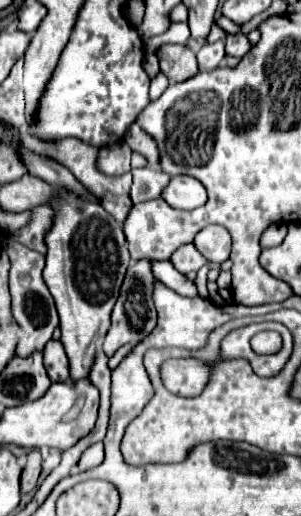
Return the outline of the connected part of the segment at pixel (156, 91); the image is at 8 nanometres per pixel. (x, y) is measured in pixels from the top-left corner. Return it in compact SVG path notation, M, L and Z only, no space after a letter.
M160 72L155 78L150 82L149 95L151 101L158 99L169 85L168 79L165 75Z

